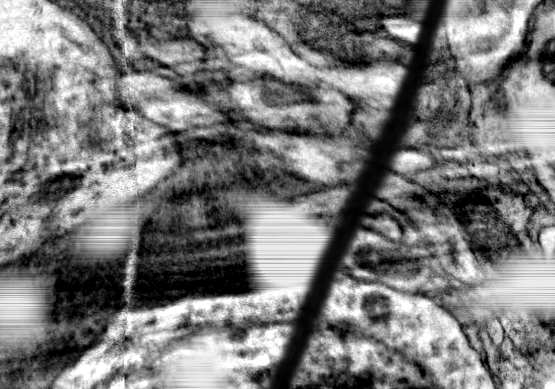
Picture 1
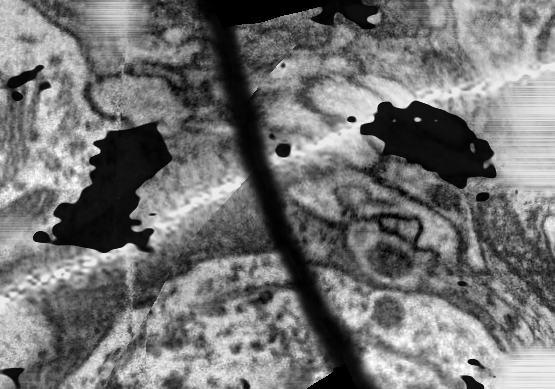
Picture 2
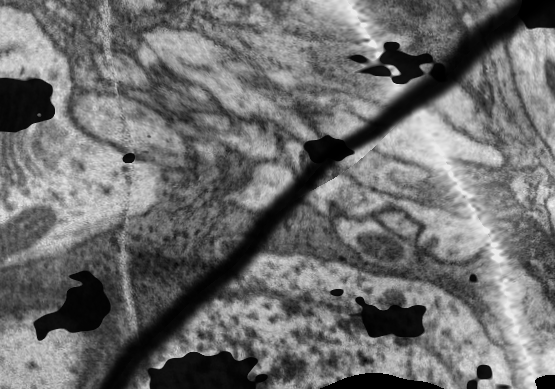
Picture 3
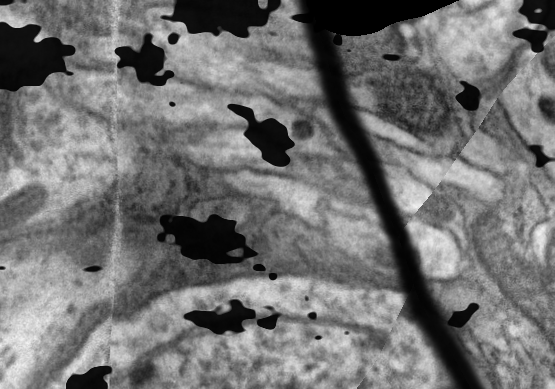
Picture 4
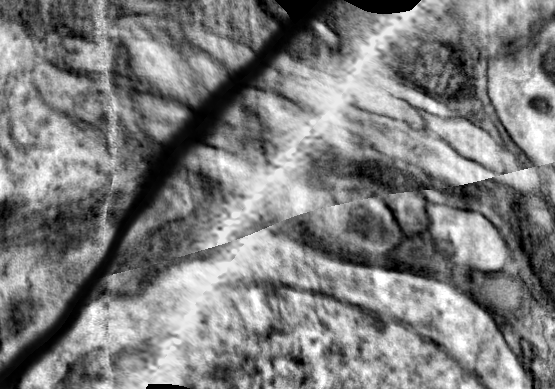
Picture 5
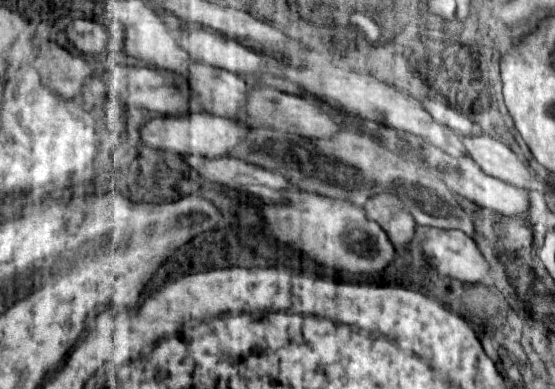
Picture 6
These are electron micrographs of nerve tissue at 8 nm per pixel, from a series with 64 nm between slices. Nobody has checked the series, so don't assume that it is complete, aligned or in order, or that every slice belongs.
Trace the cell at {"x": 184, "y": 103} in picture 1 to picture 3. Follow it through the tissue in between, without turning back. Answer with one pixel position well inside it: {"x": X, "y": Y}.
{"x": 139, "y": 128}

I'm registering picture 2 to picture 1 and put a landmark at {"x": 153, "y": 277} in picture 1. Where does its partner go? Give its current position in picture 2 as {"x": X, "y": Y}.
{"x": 154, "y": 270}

